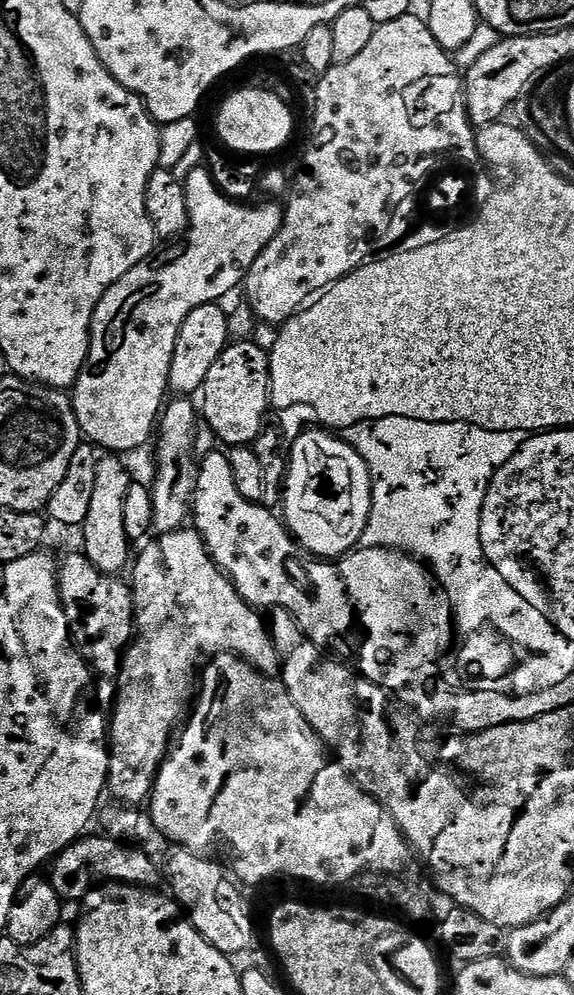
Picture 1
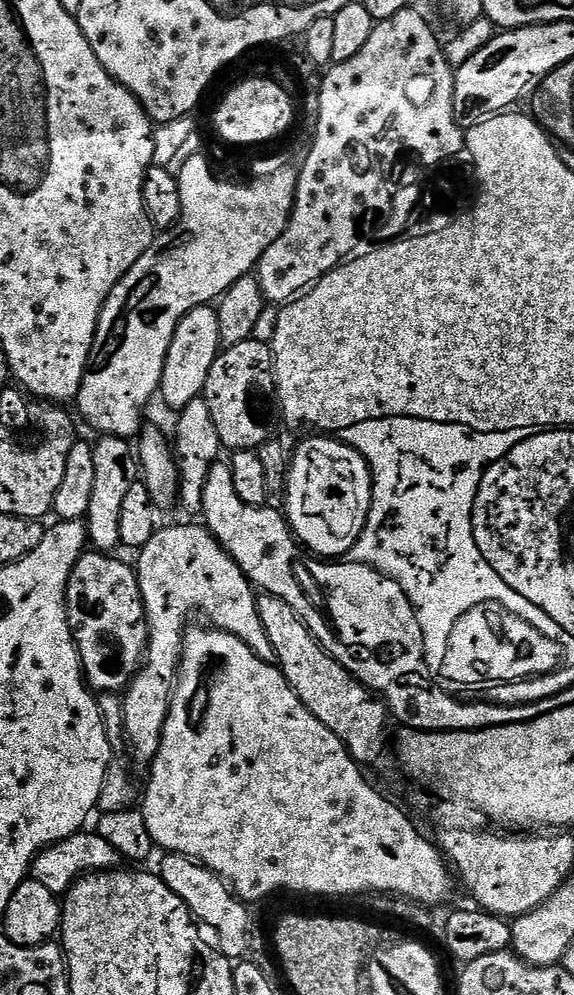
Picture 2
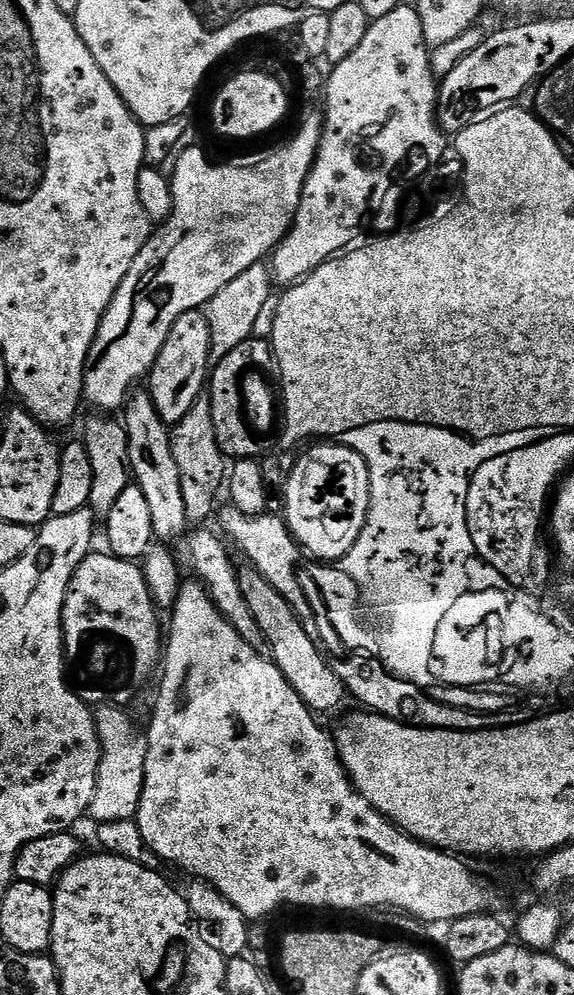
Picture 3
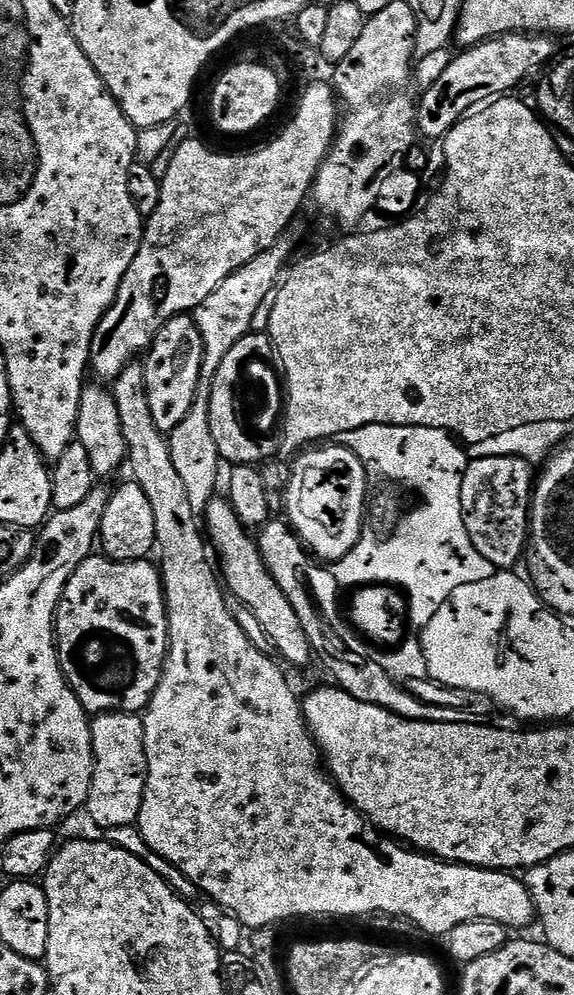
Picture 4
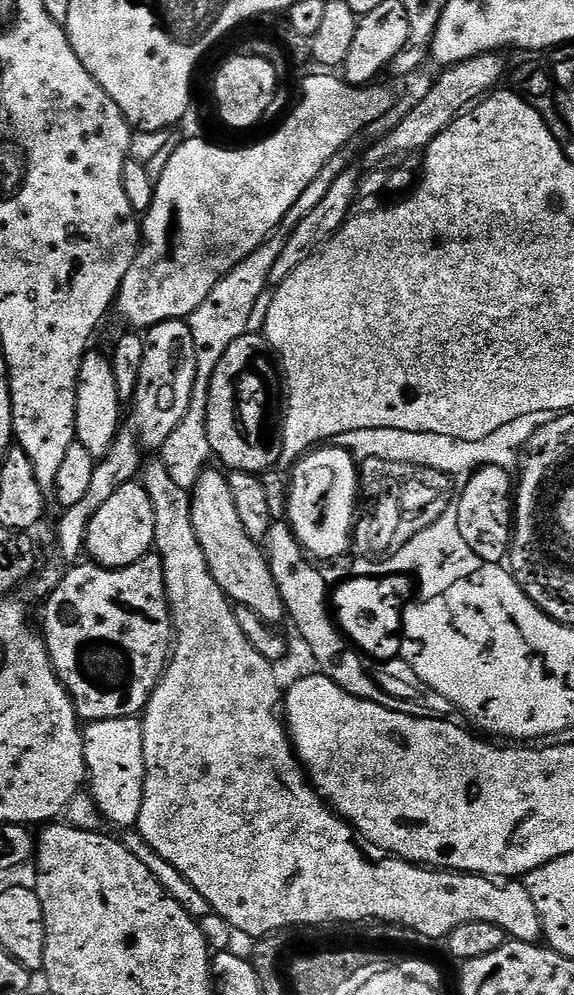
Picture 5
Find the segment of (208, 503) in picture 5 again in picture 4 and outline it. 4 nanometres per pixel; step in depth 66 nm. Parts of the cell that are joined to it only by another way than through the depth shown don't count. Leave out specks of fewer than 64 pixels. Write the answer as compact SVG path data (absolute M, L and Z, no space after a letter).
M213 498L210 501L208 509L202 514L202 528L211 551L220 555L218 572L227 595L237 596L240 599L237 601L248 608L250 614L254 614L254 618L258 618L262 630L266 630L266 638L274 652L276 648L275 655L281 661L289 660L292 664L311 661L312 644L306 638L306 632L302 630L302 622L298 622L298 616L294 614L290 600L286 598L286 594L282 594L282 586L274 582L260 553L259 543L253 537L252 540L248 537L251 536L249 529L245 528L238 514L234 514L234 506L230 506L227 498Z

